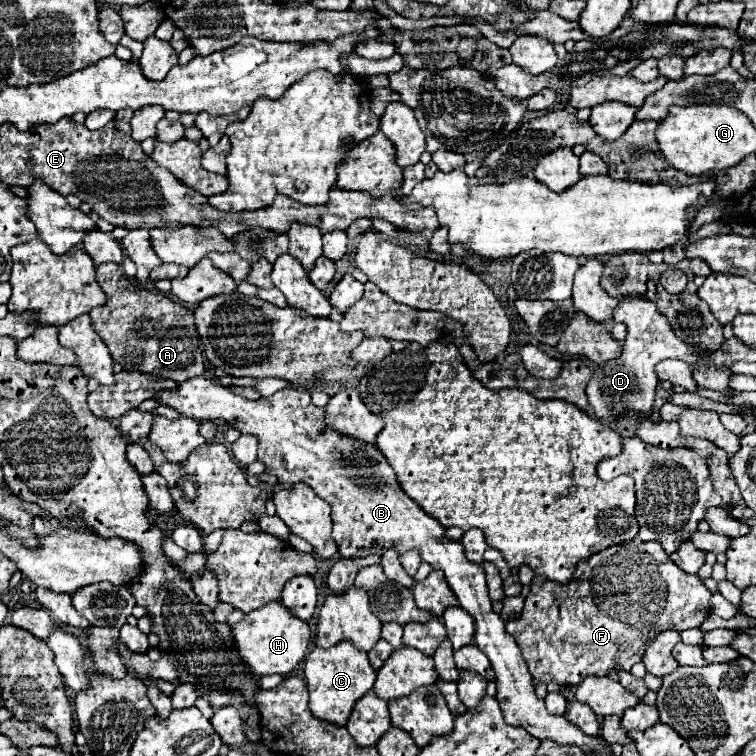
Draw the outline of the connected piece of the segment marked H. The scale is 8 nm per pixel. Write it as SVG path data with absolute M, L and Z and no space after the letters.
M269 602L259 610L245 614L245 618L233 626L233 638L243 662L249 666L251 672L259 676L267 674L285 676L291 670L295 670L295 666L305 658L309 650L311 630L307 622L297 620L297 616L293 616L289 608L285 608L281 602Z

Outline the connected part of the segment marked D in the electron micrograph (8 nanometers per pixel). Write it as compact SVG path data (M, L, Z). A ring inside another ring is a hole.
M621 296L617 300L617 308L613 310L613 320L627 324L627 338L623 344L623 352L619 358L609 360L605 366L593 370L593 378L587 386L589 404L599 420L617 418L619 412L625 410L651 414L653 420L659 420L659 412L653 406L655 386L659 380L655 376L653 366L667 358L679 358L687 360L689 364L695 364L699 356L693 352L689 344L681 342L675 336L665 316L661 316L657 304L653 304L653 300L645 300L645 296Z

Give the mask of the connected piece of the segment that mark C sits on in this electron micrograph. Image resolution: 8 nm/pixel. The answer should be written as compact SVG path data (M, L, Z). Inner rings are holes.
M341 640L331 648L313 648L305 660L305 682L309 688L309 708L313 716L345 726L353 704L373 688L375 668L369 664L367 654L353 646L351 640Z

